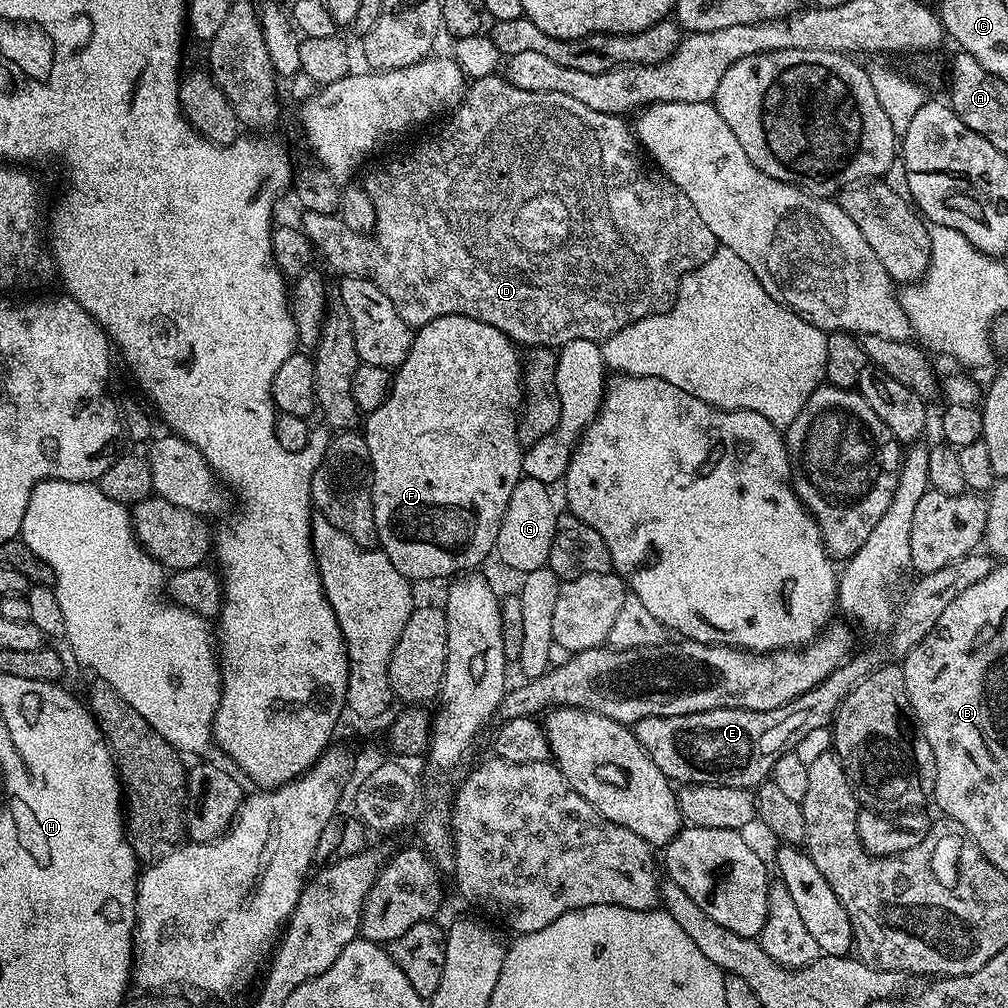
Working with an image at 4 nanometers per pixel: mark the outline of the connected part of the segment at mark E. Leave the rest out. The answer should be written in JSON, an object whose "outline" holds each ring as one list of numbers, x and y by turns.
{"outline":[[859,652,833,670,819,688,774,710,704,708,700,712,685,710,680,716,644,716,634,725,636,741,664,777,677,785,717,784,755,789,771,777,774,762,778,762,794,738,829,727,849,690,881,667,878,653]]}

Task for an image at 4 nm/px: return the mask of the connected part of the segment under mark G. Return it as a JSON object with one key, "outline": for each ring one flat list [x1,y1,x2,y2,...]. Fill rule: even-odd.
{"outline":[[525,476,514,486,494,549,497,558,499,556,509,571,525,574,547,565,558,515,550,492,551,489,546,484]]}

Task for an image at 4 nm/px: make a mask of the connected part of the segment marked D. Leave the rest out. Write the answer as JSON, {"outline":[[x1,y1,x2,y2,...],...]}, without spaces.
{"outline":[[497,74,471,81,458,107,448,118,440,136,430,137,401,164,392,164,388,168,388,177,384,180,384,204,382,200,384,248,378,241,371,240,371,235,350,230,350,226,341,222,339,215,304,212,302,216,306,238,310,238,313,249,319,255,320,252,324,255,325,262,334,271,340,272,341,277,357,276,374,282,374,286,378,286,378,290,382,290,382,294,394,302,394,310,398,310,409,328,415,330,434,322,434,318,462,314,502,330,520,346,528,344,560,350,575,340,603,342,642,318,668,311,676,302,684,275,710,262,716,253,718,241,714,234,710,234,710,226,702,222,698,210,694,210,690,198,679,192,671,180,640,173,640,160,636,157,638,141,624,116,607,116,605,112,590,110,586,102,577,102,575,98,570,98,570,94,520,90,503,75]]}

